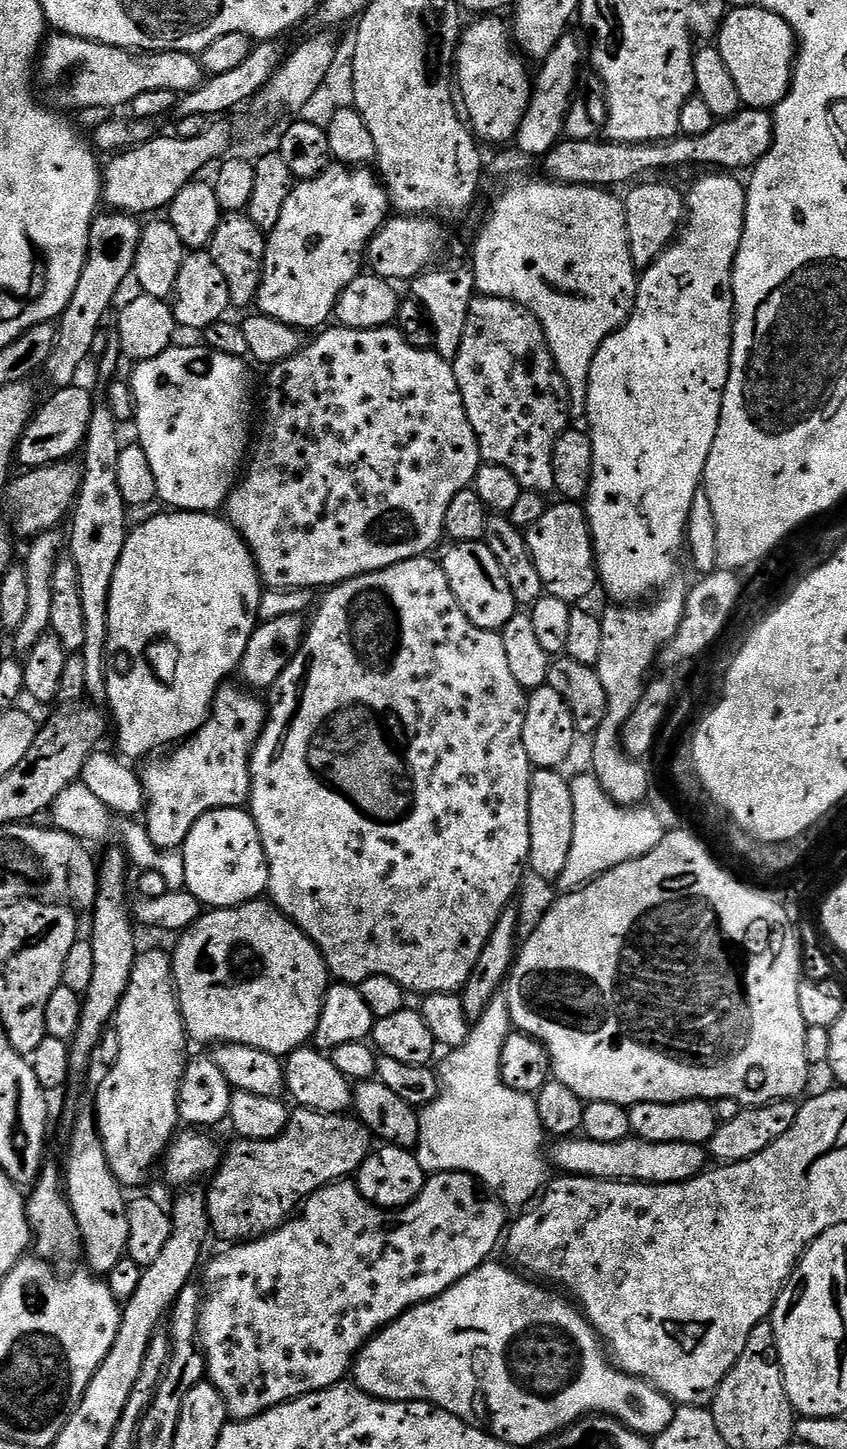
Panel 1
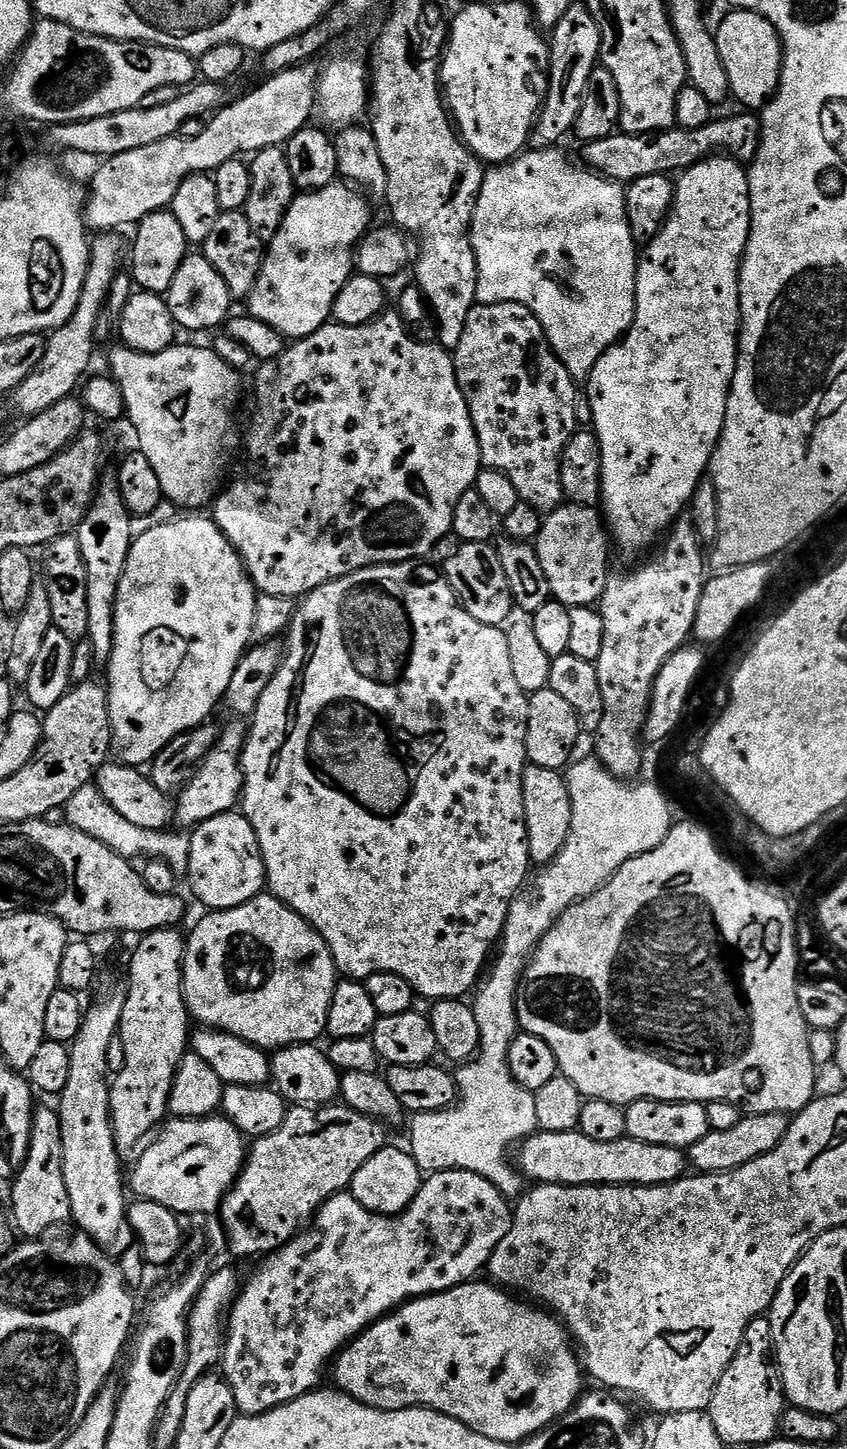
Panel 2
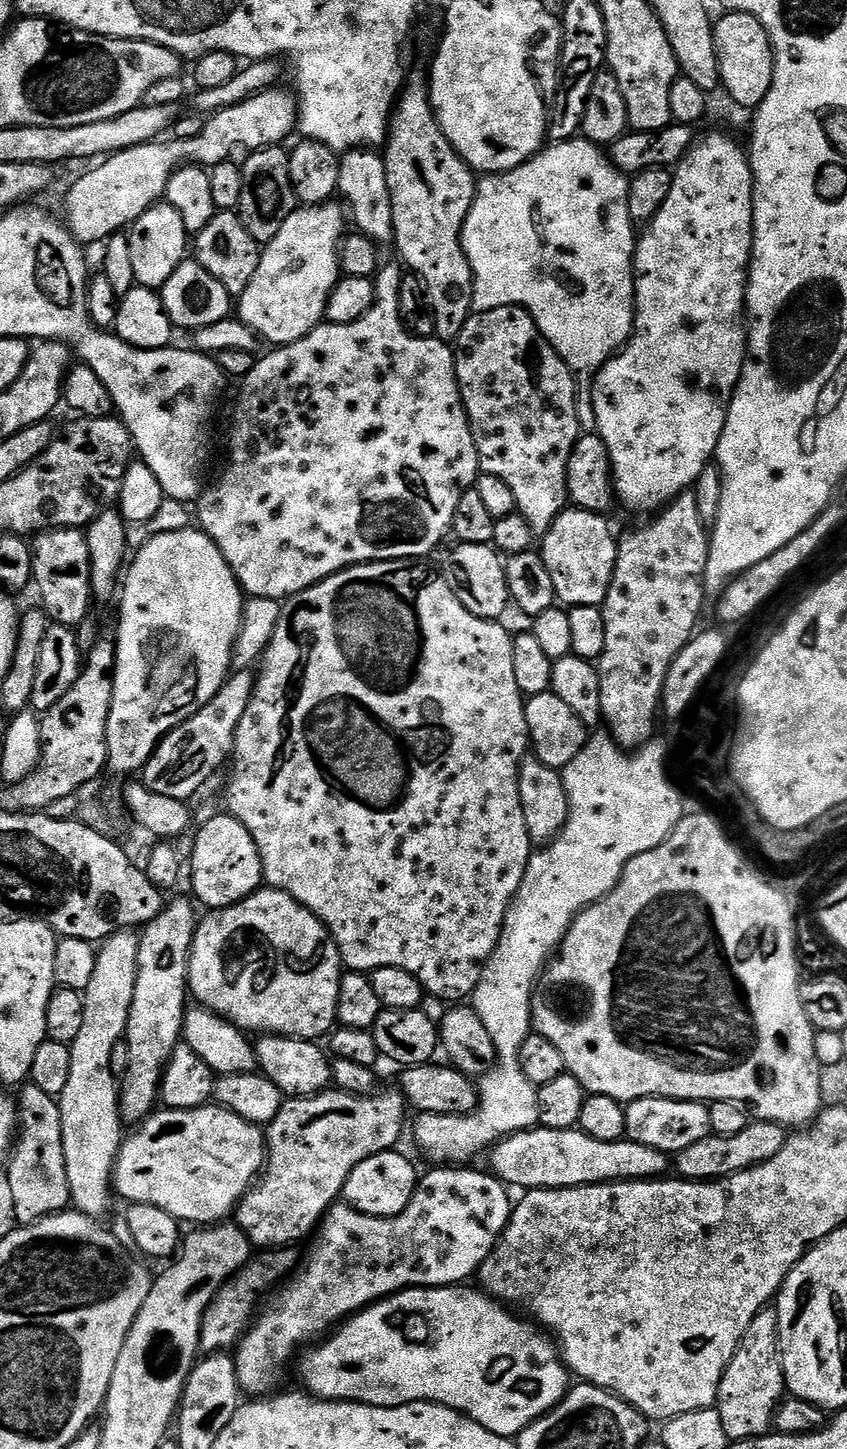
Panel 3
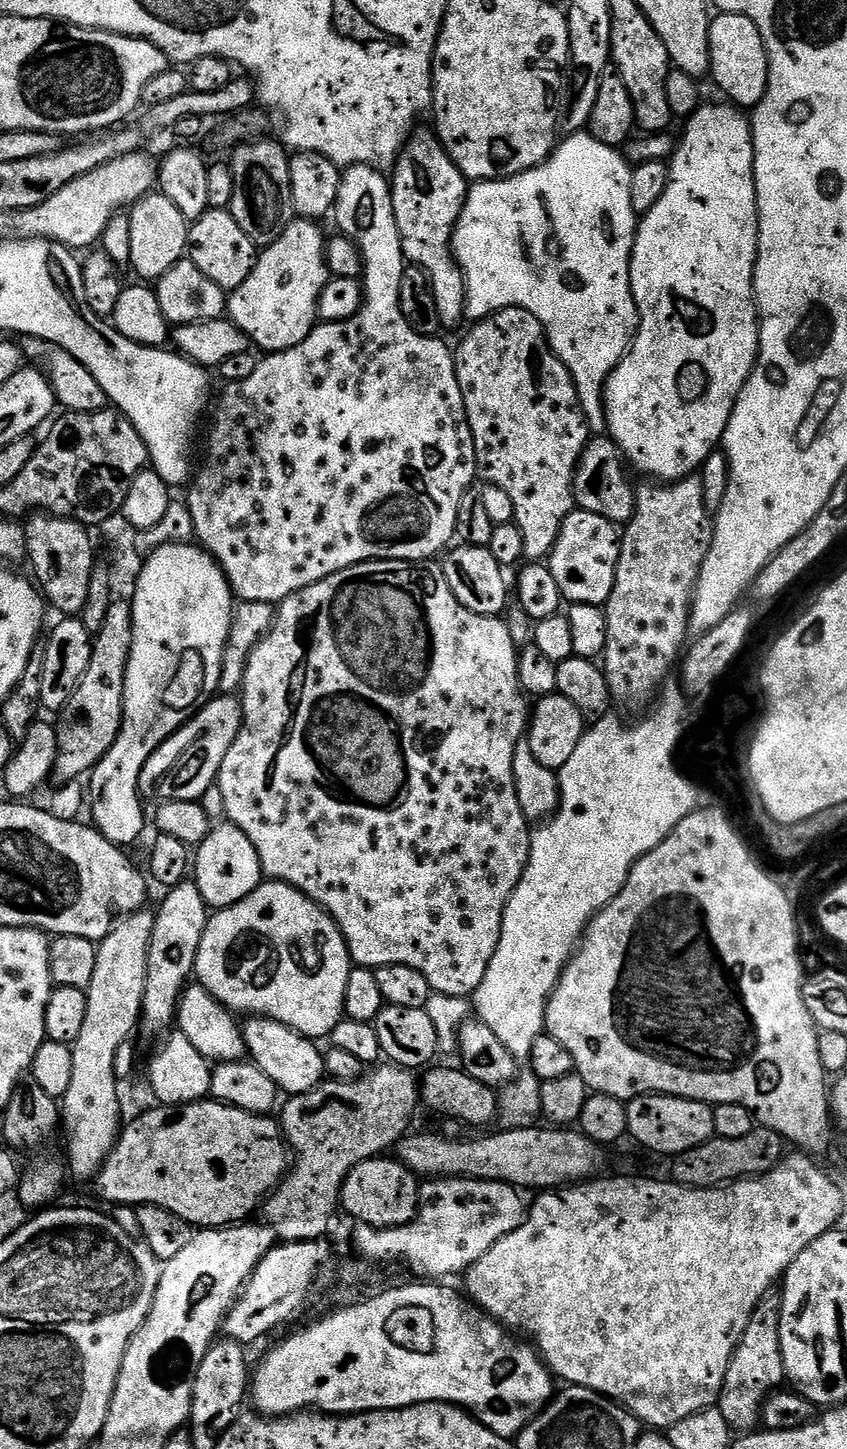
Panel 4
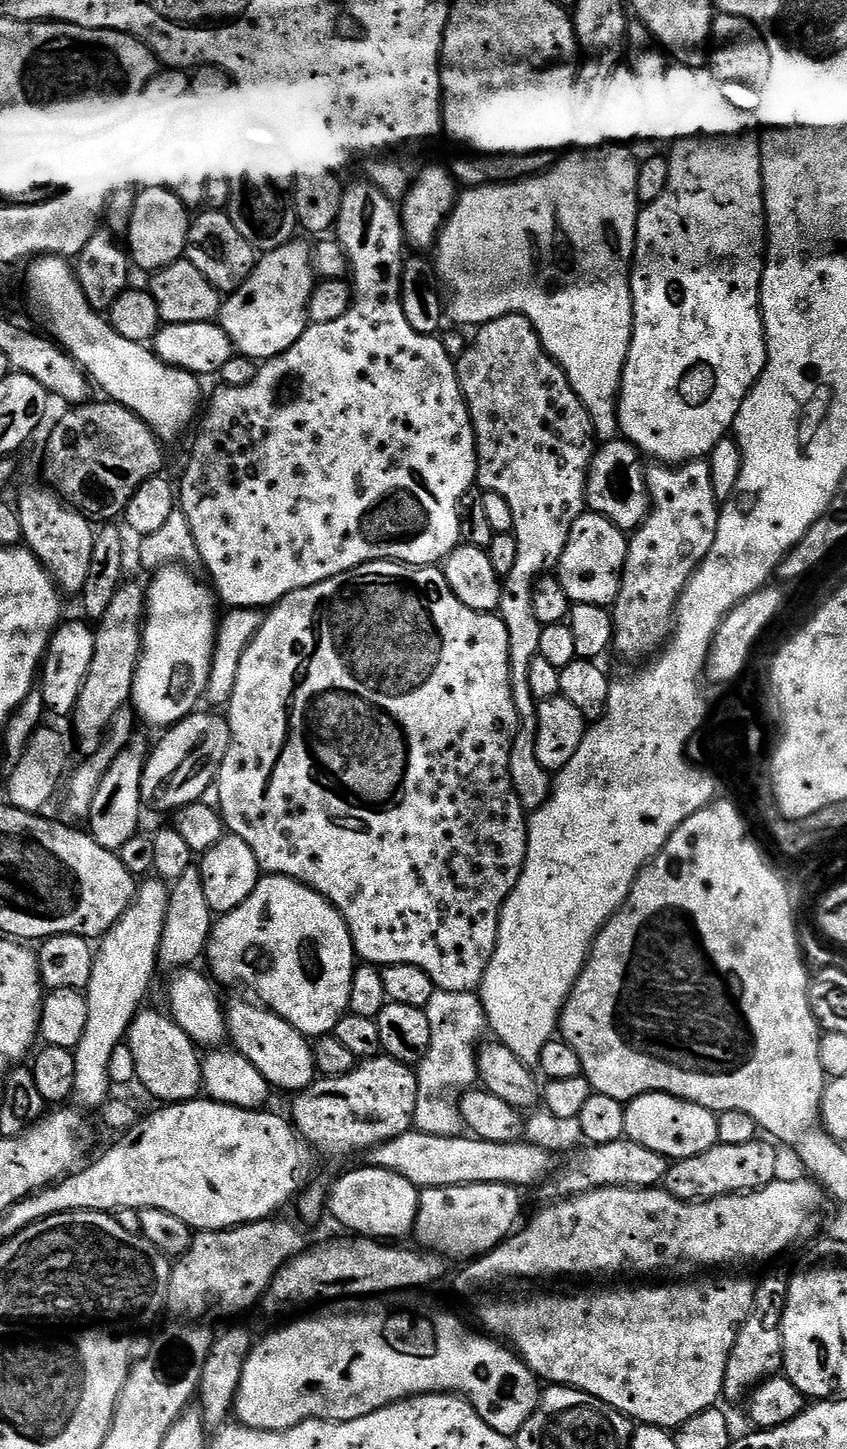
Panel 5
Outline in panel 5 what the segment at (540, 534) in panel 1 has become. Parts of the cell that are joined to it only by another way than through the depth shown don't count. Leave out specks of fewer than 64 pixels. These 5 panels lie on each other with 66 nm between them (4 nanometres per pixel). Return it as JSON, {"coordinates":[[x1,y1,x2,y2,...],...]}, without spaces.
{"coordinates":[[585,511,576,519,566,550,562,550,560,563,554,569,556,579,573,604,593,604,599,608,615,604,628,557,628,541,625,529,596,512]]}

